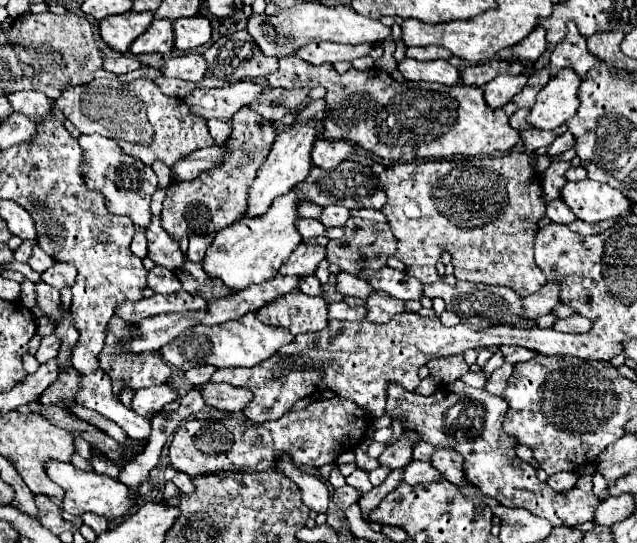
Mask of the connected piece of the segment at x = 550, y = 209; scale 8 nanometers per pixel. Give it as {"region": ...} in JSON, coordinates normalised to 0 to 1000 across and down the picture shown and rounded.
{"region":[[[879,365],[867,368],[867,372],[857,379],[857,398],[860,398],[867,409],[873,409],[873,413],[895,413],[895,409],[904,405],[901,390],[895,390],[895,383],[892,383]]]}

